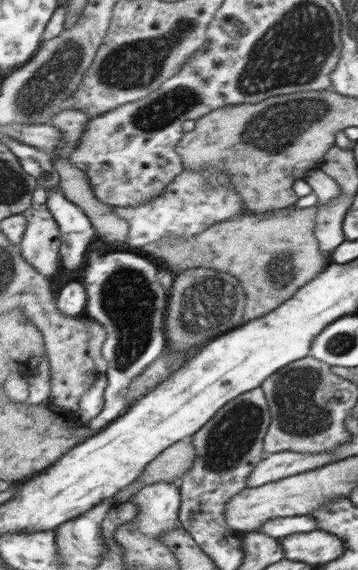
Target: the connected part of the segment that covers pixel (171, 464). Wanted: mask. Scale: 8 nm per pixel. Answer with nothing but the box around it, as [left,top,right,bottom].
[112,438,195,502]

